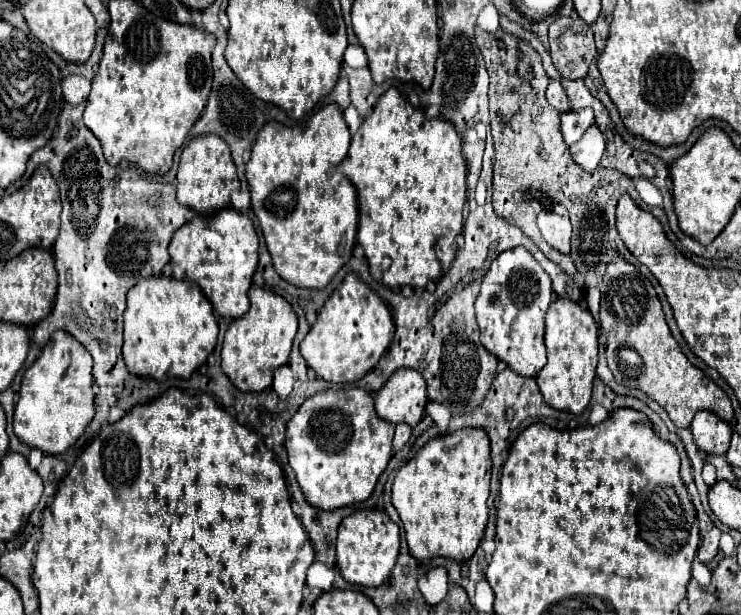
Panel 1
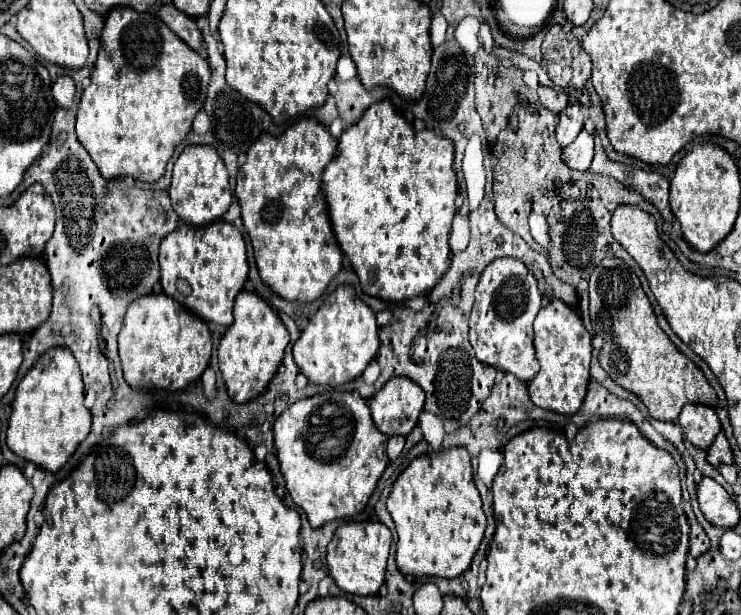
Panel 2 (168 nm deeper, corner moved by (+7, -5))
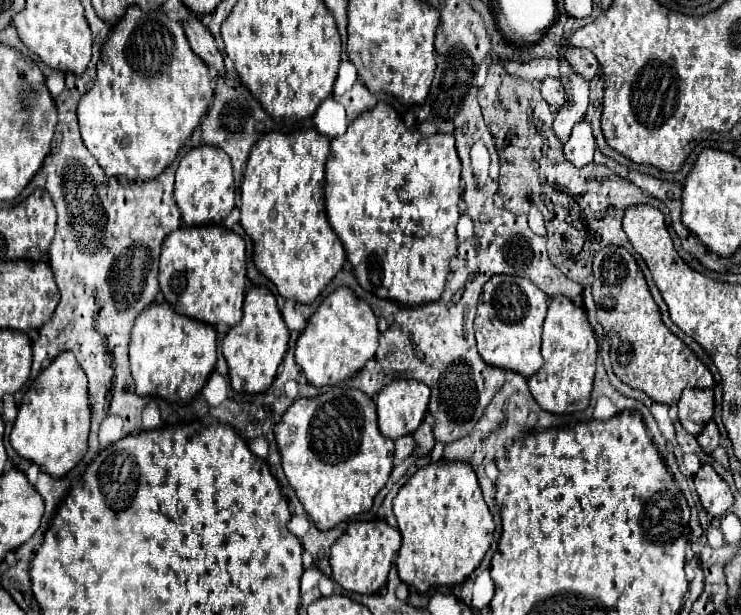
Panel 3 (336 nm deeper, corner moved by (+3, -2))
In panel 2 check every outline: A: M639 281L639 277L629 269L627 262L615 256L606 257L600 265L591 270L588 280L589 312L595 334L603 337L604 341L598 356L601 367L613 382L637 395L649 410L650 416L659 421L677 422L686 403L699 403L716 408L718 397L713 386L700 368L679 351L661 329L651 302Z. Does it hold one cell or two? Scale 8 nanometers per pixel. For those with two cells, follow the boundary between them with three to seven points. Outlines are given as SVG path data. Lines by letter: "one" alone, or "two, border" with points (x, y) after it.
A: one

